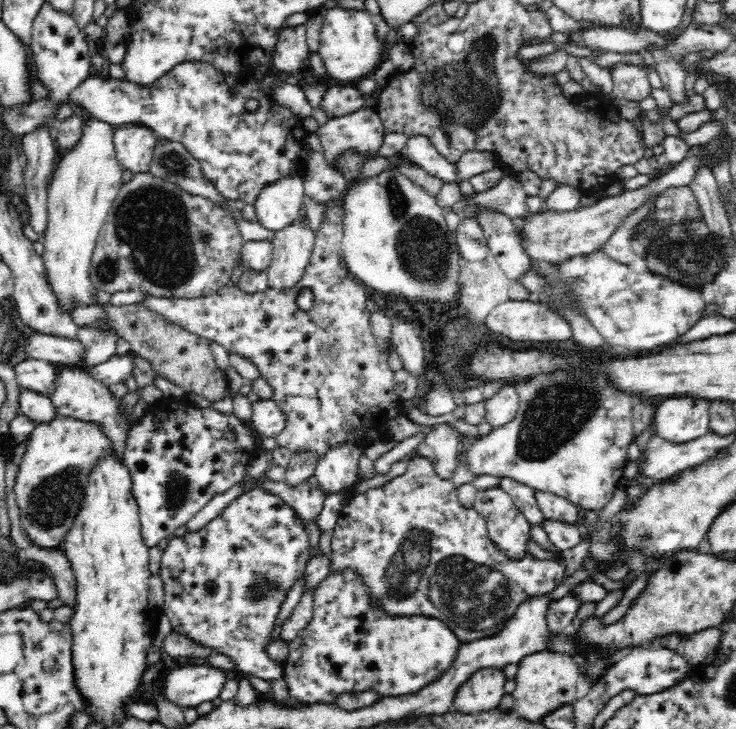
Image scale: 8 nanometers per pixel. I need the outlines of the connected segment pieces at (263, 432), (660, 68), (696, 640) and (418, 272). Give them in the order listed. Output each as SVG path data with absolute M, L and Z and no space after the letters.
M271 398L259 399L253 402L250 417L262 438L277 439L285 430L286 424L288 424L286 413Z
M652 49L651 54L655 59L655 69L664 84L666 90L674 103L685 105L690 102L686 96L687 88L685 87L686 71L680 65L679 60L670 57L664 49Z
M719 627L707 628L687 638L684 641L684 650L681 654L695 669L714 660L719 644Z
M384 170L348 188L343 199L342 260L347 271L380 294L406 302L460 300L460 259L443 208L404 173Z

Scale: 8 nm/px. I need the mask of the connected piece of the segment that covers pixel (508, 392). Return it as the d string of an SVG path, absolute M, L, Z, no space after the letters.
M505 385L498 393L484 401L485 422L493 428L506 425L519 409L519 394L512 385Z

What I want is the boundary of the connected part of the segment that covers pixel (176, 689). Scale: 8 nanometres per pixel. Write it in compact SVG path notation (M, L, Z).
M192 665L173 670L162 684L163 693L182 709L211 702L218 697L225 682L238 672L213 666Z

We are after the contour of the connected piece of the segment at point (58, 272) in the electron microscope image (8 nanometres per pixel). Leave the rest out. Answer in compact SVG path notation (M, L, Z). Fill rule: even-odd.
M96 119L86 121L78 144L59 156L48 187L48 220L41 238L44 244L44 253L41 257L46 269L48 285L55 294L59 308L67 316L72 316L72 311L78 306L96 306L99 302L97 296L99 291L90 280L93 252L101 234L102 225L106 222L114 199L123 185L121 177L123 166L115 157L113 132L114 127L111 124Z

